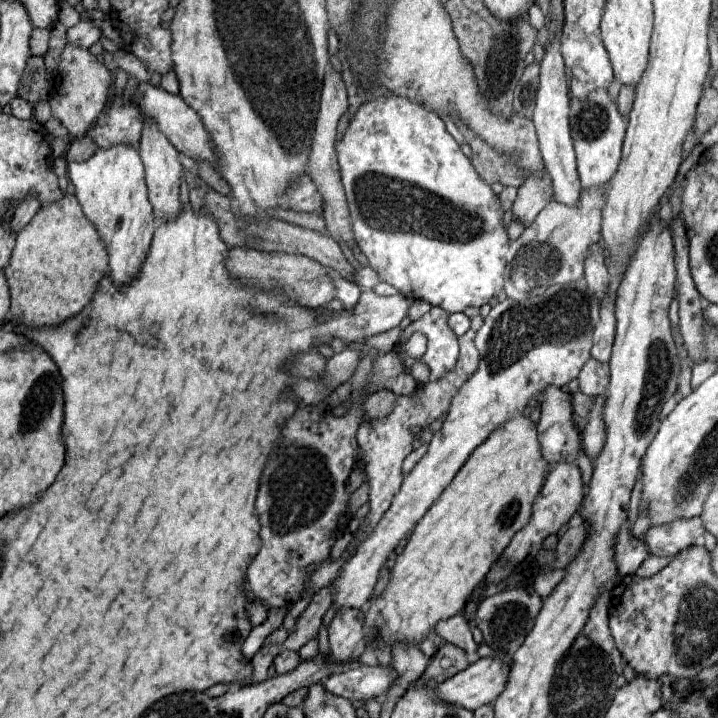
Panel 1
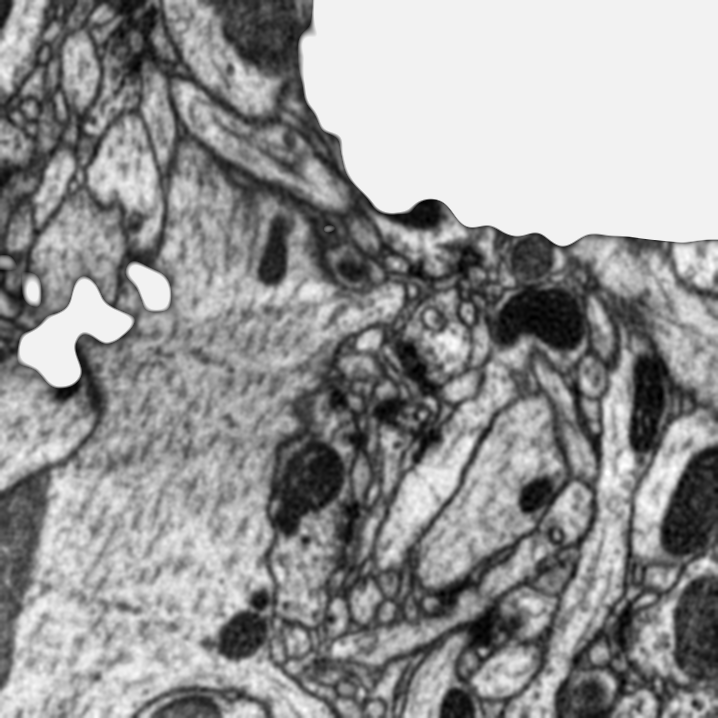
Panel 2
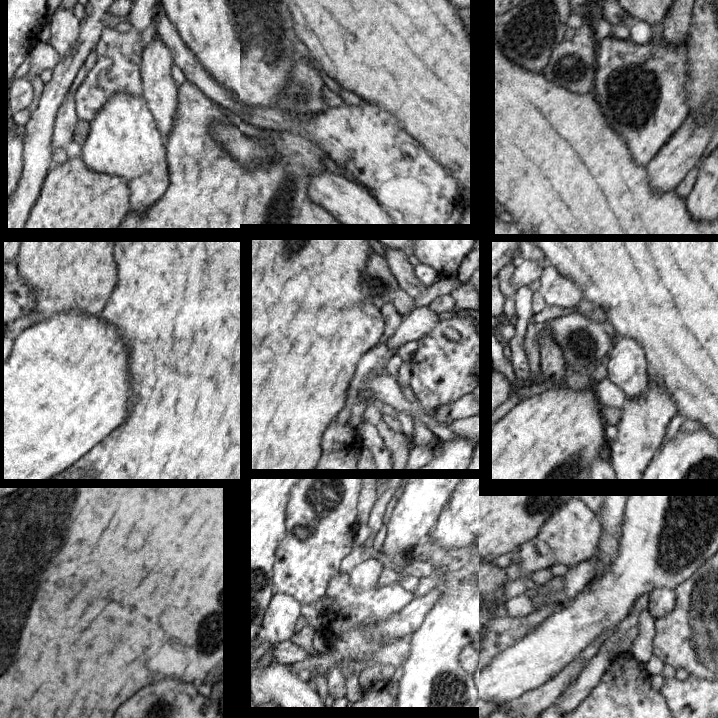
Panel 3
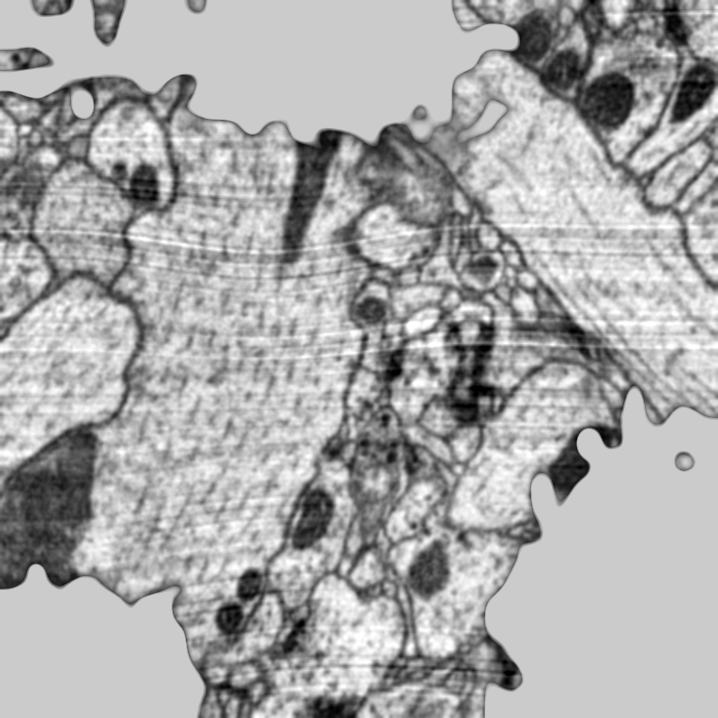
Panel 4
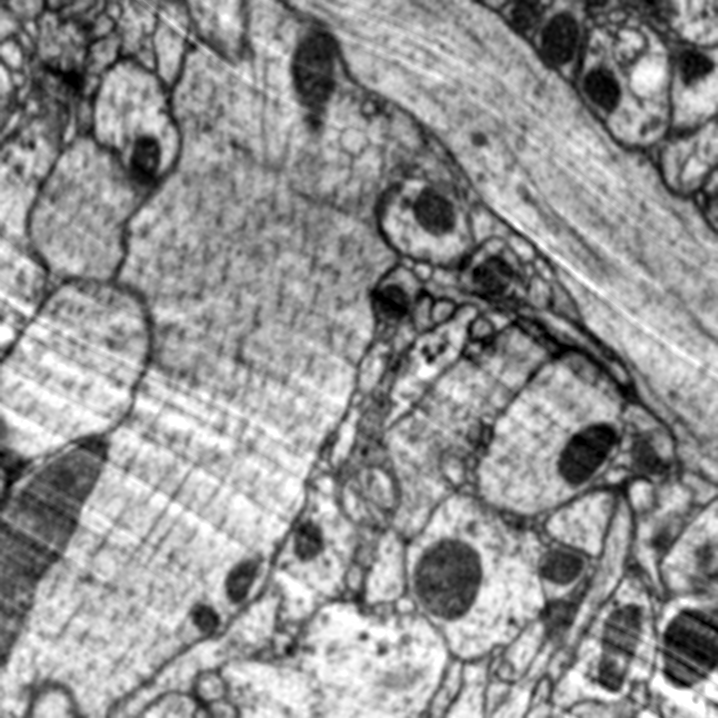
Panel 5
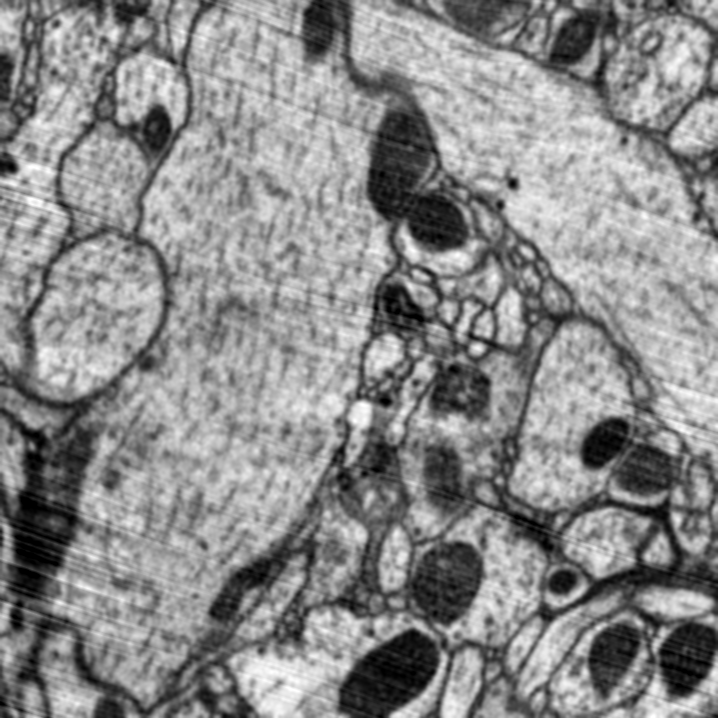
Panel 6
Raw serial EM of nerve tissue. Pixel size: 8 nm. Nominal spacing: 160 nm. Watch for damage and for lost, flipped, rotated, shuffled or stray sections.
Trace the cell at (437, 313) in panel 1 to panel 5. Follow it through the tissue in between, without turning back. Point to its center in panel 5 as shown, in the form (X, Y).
(432, 352)

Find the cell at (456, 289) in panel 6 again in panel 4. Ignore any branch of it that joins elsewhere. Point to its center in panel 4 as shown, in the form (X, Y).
(487, 269)

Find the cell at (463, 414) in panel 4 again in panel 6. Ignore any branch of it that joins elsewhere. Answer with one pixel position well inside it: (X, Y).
(458, 434)

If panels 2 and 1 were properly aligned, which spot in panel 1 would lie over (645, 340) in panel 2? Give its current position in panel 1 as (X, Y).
(660, 341)

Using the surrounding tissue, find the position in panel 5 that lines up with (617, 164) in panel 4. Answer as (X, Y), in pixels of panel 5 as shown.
(628, 158)

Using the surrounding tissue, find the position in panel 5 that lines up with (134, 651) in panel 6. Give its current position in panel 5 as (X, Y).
(103, 637)

